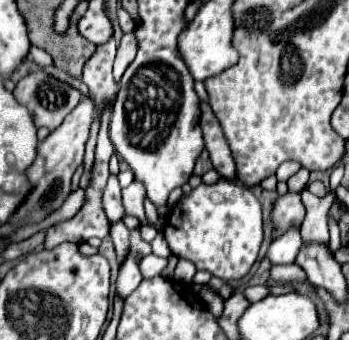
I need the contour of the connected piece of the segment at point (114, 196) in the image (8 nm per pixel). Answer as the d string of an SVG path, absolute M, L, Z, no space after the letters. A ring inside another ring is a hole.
M111 176L107 182L107 188L103 190L103 208L111 222L123 218L123 206L121 206L121 186L117 176Z

